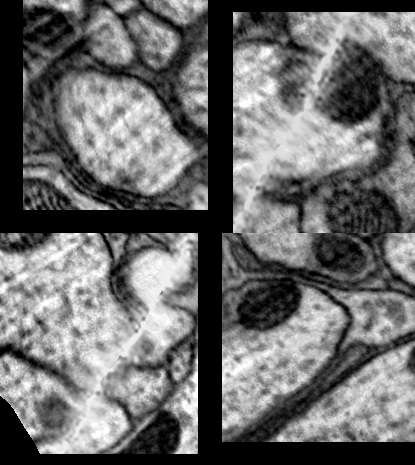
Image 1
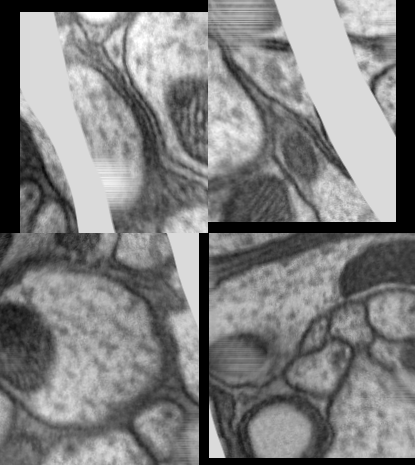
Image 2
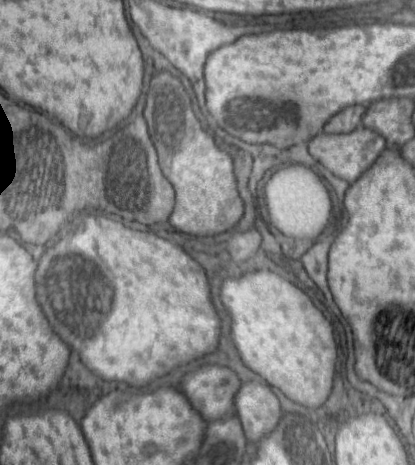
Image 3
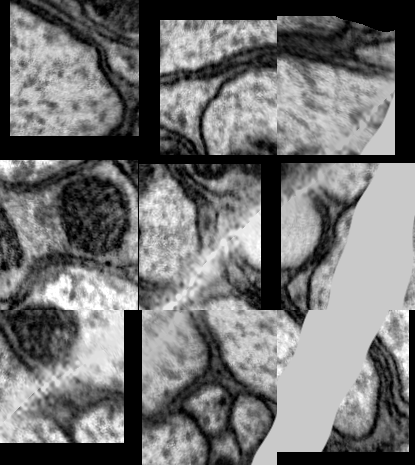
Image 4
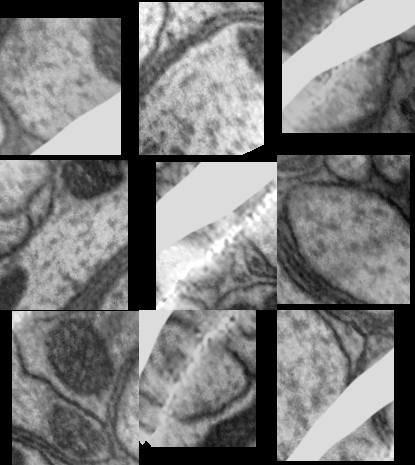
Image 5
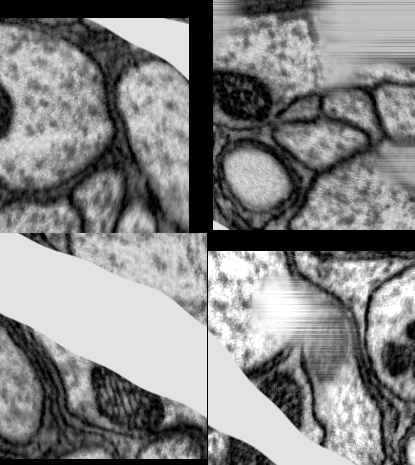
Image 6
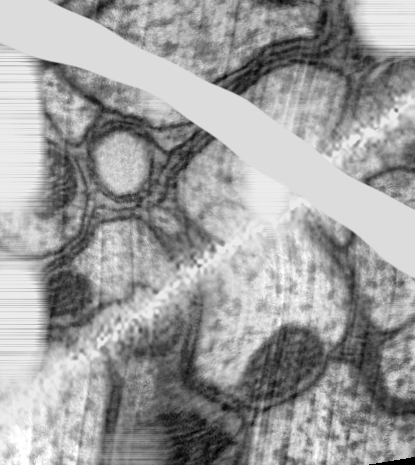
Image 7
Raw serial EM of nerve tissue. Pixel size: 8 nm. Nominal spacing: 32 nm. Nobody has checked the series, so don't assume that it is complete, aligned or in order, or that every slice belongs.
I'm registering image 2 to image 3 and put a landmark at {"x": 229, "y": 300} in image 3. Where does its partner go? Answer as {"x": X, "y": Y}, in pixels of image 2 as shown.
{"x": 169, "y": 328}

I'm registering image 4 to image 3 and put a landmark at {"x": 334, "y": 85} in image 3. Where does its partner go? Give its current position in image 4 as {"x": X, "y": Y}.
{"x": 282, "y": 120}

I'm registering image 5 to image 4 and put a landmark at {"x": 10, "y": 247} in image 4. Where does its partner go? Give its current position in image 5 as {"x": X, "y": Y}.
{"x": 411, "y": 108}

